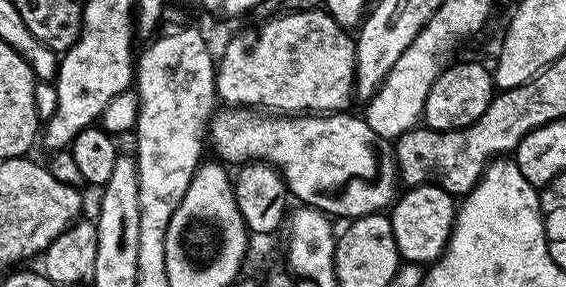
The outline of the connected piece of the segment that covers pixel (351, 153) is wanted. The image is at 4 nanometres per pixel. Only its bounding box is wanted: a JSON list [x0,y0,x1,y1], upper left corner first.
[208,106,400,218]

